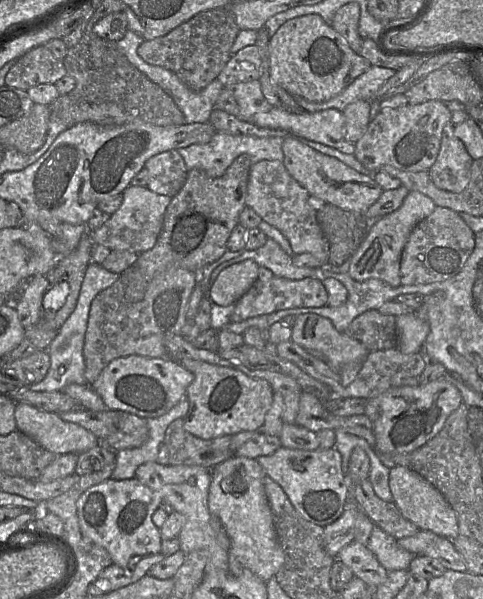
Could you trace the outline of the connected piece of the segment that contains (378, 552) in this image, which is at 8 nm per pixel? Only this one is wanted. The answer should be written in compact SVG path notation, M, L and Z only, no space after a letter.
M378 526L373 527L367 547L388 572L408 570L410 562L416 556L401 548L397 543L397 539Z

